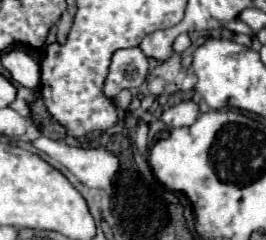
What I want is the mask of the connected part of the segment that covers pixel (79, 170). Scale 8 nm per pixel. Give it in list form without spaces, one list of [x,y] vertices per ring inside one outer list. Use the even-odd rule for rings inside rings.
[[[40,136],[38,140],[34,140],[32,146],[48,154],[56,162],[64,164],[88,188],[110,186],[118,170],[118,158],[104,148],[96,148],[96,146],[76,148],[58,140],[50,140],[46,136]]]

